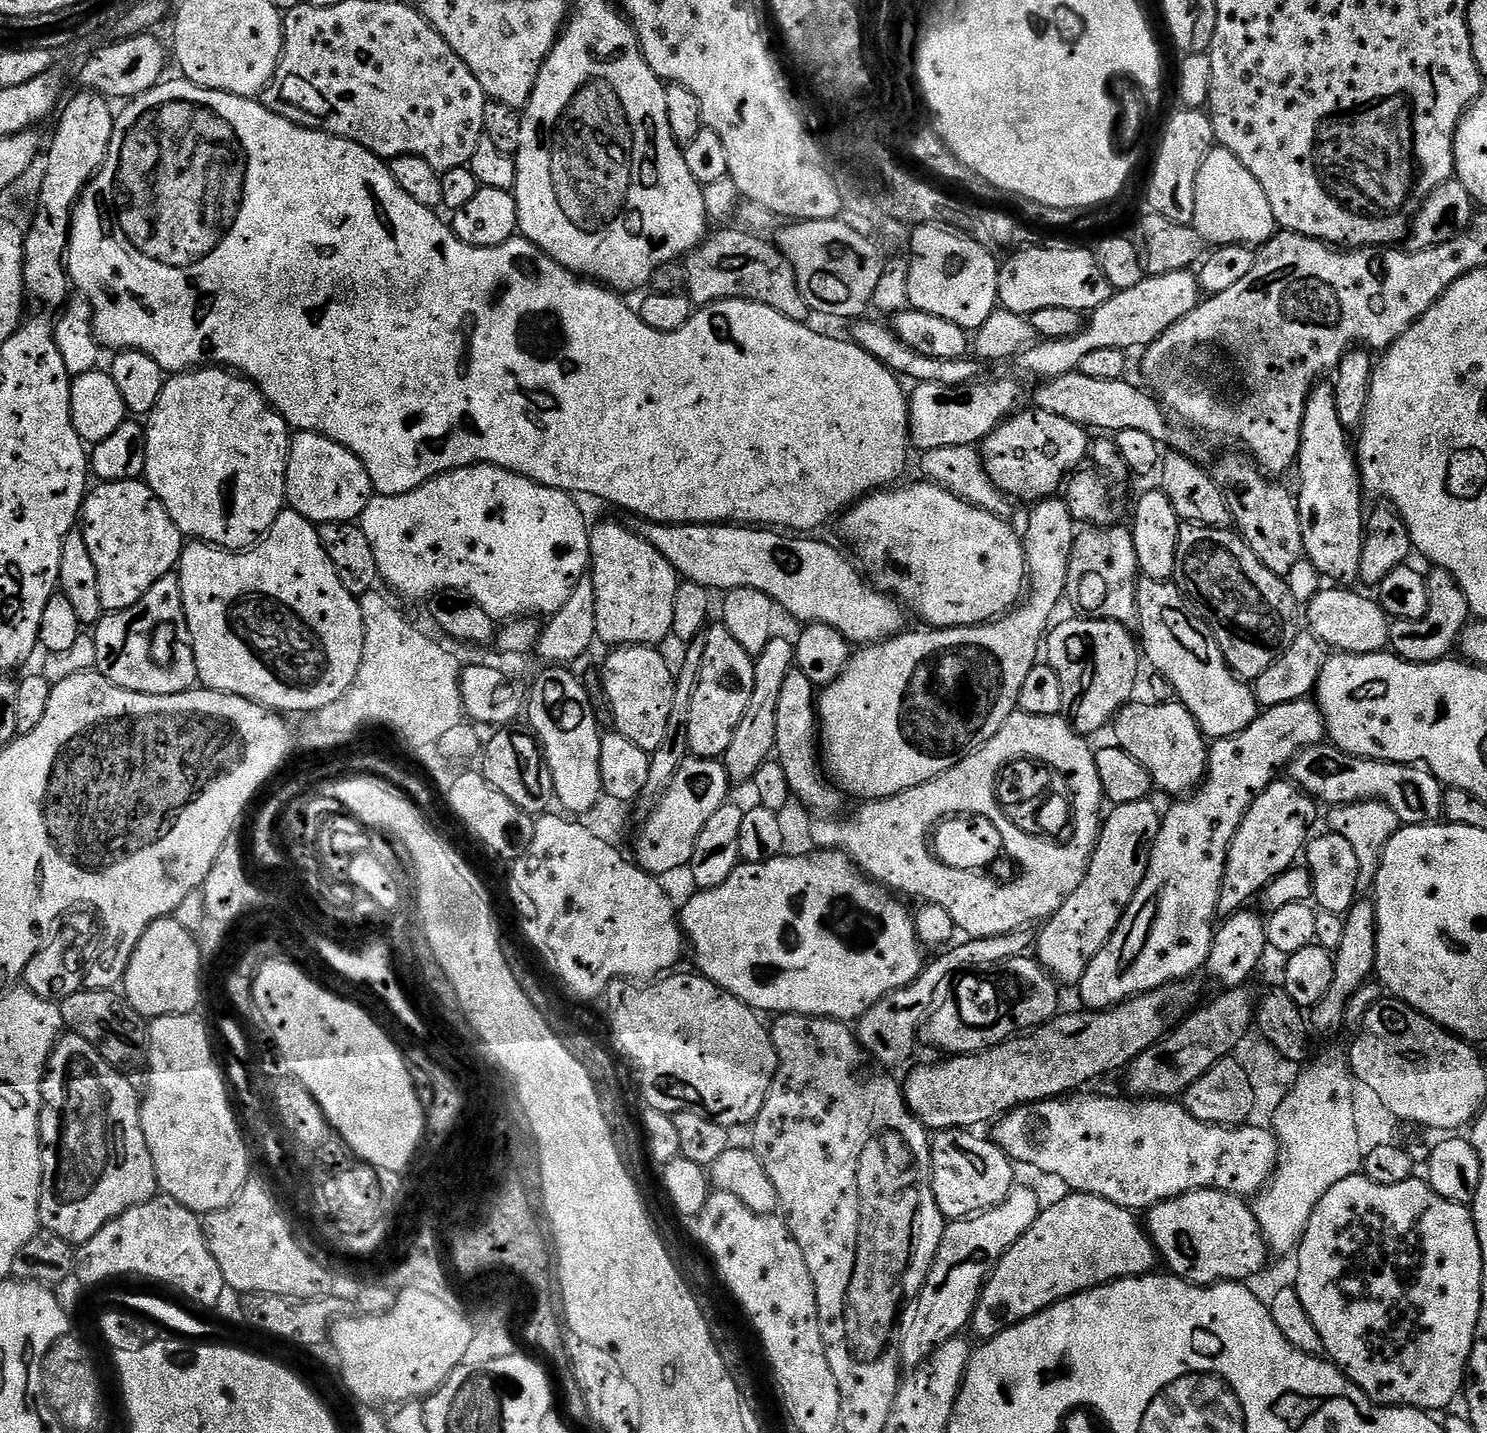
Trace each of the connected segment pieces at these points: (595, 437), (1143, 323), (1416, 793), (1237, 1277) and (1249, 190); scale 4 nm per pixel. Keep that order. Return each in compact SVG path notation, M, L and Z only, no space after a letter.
M168 78L168 79L165 79L165 80L164 80L164 81L163 81L163 82L161 82L161 83L159 83L159 84L157 84L157 85L156 85L156 87L155 87L155 88L152 88L152 89L150 89L150 90L149 90L149 92L144 92L144 93L142 93L142 94L141 94L141 96L138 96L138 97L135 97L135 99L133 99L133 100L132 100L132 101L131 101L131 102L128 102L128 103L125 103L125 104L124 104L124 105L123 105L123 107L121 107L121 108L124 108L124 109L122 109L122 110L121 110L121 112L120 112L120 109L119 109L119 112L118 112L118 115L117 115L117 116L116 116L116 125L115 125L115 126L114 126L114 134L113 134L113 135L112 135L112 137L111 137L111 138L110 138L110 150L109 150L109 151L108 151L108 153L107 153L107 154L106 154L106 162L105 162L105 163L104 163L104 164L103 164L103 166L101 166L101 167L100 167L100 168L99 168L99 169L98 169L98 171L97 171L97 172L96 172L96 177L94 177L94 178L93 178L93 179L92 179L92 181L91 181L91 182L90 182L90 183L88 183L88 184L87 184L87 186L85 186L85 188L84 188L84 192L83 192L83 194L82 194L82 195L80 195L80 201L79 201L79 202L78 202L78 203L76 203L76 208L75 208L75 210L73 210L73 211L72 211L72 228L71 228L71 230L70 230L70 231L69 231L69 232L68 232L68 250L67 250L67 253L66 253L66 267L67 267L67 270L68 270L68 278L69 278L69 281L70 281L70 284L71 284L71 287L72 287L72 288L73 288L73 289L75 289L75 291L76 291L76 292L77 292L77 293L79 293L79 295L82 295L82 296L84 296L84 297L85 297L85 299L87 299L87 300L88 300L88 302L89 302L89 304L90 304L90 306L91 306L91 307L92 307L92 321L93 321L93 322L94 322L94 330L95 330L95 331L96 331L96 338L97 338L97 340L99 340L99 341L100 341L100 343L101 343L101 345L103 345L103 347L104 347L104 348L105 348L105 349L108 349L108 348L112 348L112 349L111 349L111 350L127 350L127 351L129 351L129 352L141 352L141 353L142 353L142 354L146 354L146 355L147 355L147 356L149 356L149 357L150 357L150 358L154 358L154 362L158 362L158 366L159 366L159 367L160 367L160 368L161 368L161 370L162 370L162 371L164 371L164 373L165 373L165 374L179 374L179 373L182 373L182 372L187 372L187 371L189 371L189 370L192 370L192 369L195 369L195 368L196 368L196 367L197 367L197 366L219 366L219 367L221 367L221 368L226 368L226 369L229 369L229 370L231 370L231 371L233 371L233 372L235 372L235 373L237 373L237 374L243 374L243 376L245 376L245 377L246 377L246 379L248 379L248 380L253 380L253 381L254 381L254 383L255 383L255 384L256 384L256 385L257 385L257 386L258 386L258 390L259 390L259 391L260 391L260 392L261 392L261 393L262 393L262 394L263 394L263 395L264 395L264 396L265 396L265 397L266 397L266 398L267 398L267 400L268 400L268 402L269 402L269 404L271 404L271 405L272 405L272 407L273 407L273 408L275 408L275 410L276 410L276 413L277 413L277 414L278 414L278 415L280 415L280 416L281 416L281 417L282 417L282 418L283 418L283 419L284 419L284 420L285 420L285 421L286 421L286 423L288 423L288 427L289 427L289 429L292 429L292 430L295 430L295 431L296 431L296 432L317 432L317 433L318 433L318 434L322 434L322 435L323 435L323 436L325 436L325 437L326 437L326 438L330 438L330 439L331 439L331 440L333 440L333 441L334 441L334 442L338 442L338 446L346 446L346 450L350 450L350 454L354 454L354 455L355 455L355 456L356 456L356 457L358 457L358 459L360 459L360 461L361 461L361 462L362 462L362 466L366 466L366 474L370 474L370 482L371 482L371 483L372 483L372 487L373 487L373 489L375 489L375 491L376 491L376 492L377 492L377 493L379 493L379 495L382 495L382 496L397 496L397 495L398 495L398 494L410 494L410 490L418 490L418 486L422 486L422 485L423 485L423 484L425 484L425 483L426 483L426 482L430 482L430 481L431 481L431 480L433 480L433 478L435 478L435 477L436 477L436 476L441 476L441 475L442 475L442 474L446 474L446 473L447 473L447 472L453 472L453 471L454 471L454 470L458 470L458 469L459 469L459 468L468 468L468 467L470 467L470 466L471 466L471 465L472 465L472 464L493 464L493 466L495 466L495 467L496 467L496 468L505 468L505 470L506 470L506 471L507 471L507 472L513 472L513 473L514 473L514 474L518 474L518 475L519 475L519 476L521 476L521 477L522 477L522 478L530 478L530 479L531 479L531 480L533 480L533 481L534 481L534 482L538 482L538 483L539 483L539 484L541 484L541 485L542 485L542 486L546 486L546 487L547 487L547 488L553 488L553 489L554 489L554 490L562 490L562 491L563 491L563 492L570 492L570 493L573 493L573 494L579 494L579 495L580 495L580 496L581 496L581 497L583 497L583 496L582 496L582 495L584 495L584 496L597 496L597 498L598 498L598 499L600 499L600 500L609 500L609 502L610 502L610 503L612 503L612 504L613 504L613 506L614 506L614 507L616 507L616 508L625 508L625 510L626 510L626 511L628 511L628 512L633 512L633 514L634 514L634 515L636 515L636 516L641 516L641 518L642 518L642 519L641 519L641 521L644 521L644 522L651 522L651 523L653 523L653 524L719 524L719 523L722 523L722 524L735 524L735 525L737 525L737 526L771 526L771 527L772 527L772 528L773 528L773 529L776 529L776 530L787 530L787 531L788 531L788 532L789 532L789 533L792 533L792 534L812 534L812 533L815 533L815 532L812 532L812 531L814 531L814 530L815 530L815 528L820 528L820 527L822 527L822 526L823 526L823 524L828 524L828 523L830 523L830 522L831 522L831 520L832 520L832 519L834 519L834 518L835 518L835 516L836 516L836 515L837 515L837 516L836 516L836 519L837 519L837 517L839 517L839 516L840 516L840 515L841 515L841 514L843 514L843 513L845 513L845 512L847 512L847 511L848 511L848 509L849 509L849 508L851 508L851 507L852 507L852 505L853 505L853 504L855 504L855 503L856 503L856 501L857 501L857 500L860 500L860 499L861 499L861 498L862 498L862 497L863 497L863 496L868 496L868 495L870 495L870 493L871 493L871 492L879 492L879 491L881 491L881 490L883 490L883 489L885 489L885 488L887 488L887 487L889 487L889 486L892 486L892 485L895 485L895 484L896 484L896 483L897 483L897 482L900 482L900 481L903 481L903 480L900 480L900 479L902 479L902 478L903 478L903 476L904 476L904 471L906 471L906 470L907 470L907 468L908 468L908 452L909 452L909 453L910 453L910 437L909 437L909 434L908 434L908 398L909 398L909 393L908 393L908 392L907 392L907 391L906 391L906 388L905 388L905 392L904 392L904 388L903 388L903 386L902 386L902 385L900 385L900 384L903 384L903 383L902 383L902 380L901 380L901 377L899 377L899 376L897 376L897 375L896 375L896 373L895 373L895 372L891 372L891 371L890 371L890 369L889 369L889 368L888 368L888 367L886 367L886 365L885 365L885 364L883 364L883 363L882 363L882 362L878 362L878 361L877 361L877 360L875 360L875 358L874 358L874 357L873 357L873 356L871 356L871 355L870 355L870 354L866 354L866 350L862 350L862 349L861 349L861 348L860 348L860 347L859 347L859 346L857 346L857 344L854 344L854 343L852 343L852 341L851 341L851 339L848 339L848 338L844 338L844 340L835 340L835 338L834 338L834 337L832 337L832 336L823 336L823 334L822 334L822 333L820 333L820 332L815 332L815 330L814 330L814 329L812 329L812 328L807 328L807 327L808 327L808 326L809 326L809 325L808 325L808 324L807 324L807 323L804 323L804 322L801 322L801 321L799 321L799 320L791 320L791 319L790 319L790 318L786 318L786 314L778 314L778 310L770 310L770 306L766 306L766 305L765 305L765 304L759 304L759 303L758 303L758 302L750 302L750 301L749 301L749 300L715 300L715 302L714 302L714 303L713 303L713 304L706 304L706 305L703 305L703 307L701 307L701 308L700 308L700 309L699 309L699 310L696 310L696 311L693 311L693 313L692 313L692 317L691 317L691 318L690 318L690 322L686 322L686 326L682 326L682 330L674 330L674 331L673 331L673 332L663 332L663 331L662 331L662 330L654 330L654 326L646 326L646 322L642 322L642 318L641 318L641 317L640 317L640 313L639 313L639 311L637 311L637 309L636 309L636 308L635 308L635 307L633 307L633 305L632 305L632 308L631 308L631 306L630 306L630 305L628 305L628 304L627 304L627 302L626 302L626 301L624 301L624 300L627 300L627 299L625 299L625 297L624 297L624 296L623 296L623 295L621 295L621 293L619 293L619 292L617 292L617 291L615 291L615 290L613 290L613 289L612 289L612 288L611 288L611 287L608 287L608 286L605 286L605 285L603 285L603 284L601 284L601 283L599 283L599 282L593 282L593 281L592 281L592 280L591 280L591 279L588 279L588 278L585 278L585 277L583 277L583 276L577 276L577 275L576 275L576 273L575 273L575 271L573 271L573 269L570 269L570 268L563 268L563 267L562 267L562 266L561 266L561 264L560 264L560 261L558 261L558 260L555 260L555 259L554 259L554 258L550 258L550 257L549 257L549 256L548 256L548 255L547 255L547 254L545 254L545 253L544 253L544 252L543 252L543 250L542 250L542 249L540 249L540 247L538 247L538 245L536 245L536 244L532 244L532 243L531 243L531 242L529 242L529 241L528 241L528 239L526 239L526 238L513 238L513 239L510 239L510 240L508 240L508 241L507 241L507 242L506 242L506 243L504 243L504 244L503 244L503 245L502 245L502 246L494 246L494 247L493 247L493 248L475 248L475 247L474 247L474 246L470 246L470 245L469 245L469 244L467 244L467 243L466 243L466 242L462 242L462 241L461 241L461 240L459 240L459 239L458 239L458 237L456 237L456 235L455 235L455 234L453 234L453 233L452 233L452 229L451 229L451 227L449 227L449 225L448 225L448 224L447 224L447 223L445 223L445 221L444 221L444 224L443 224L443 222L442 222L442 221L440 221L440 220L439 220L439 218L438 218L438 217L436 217L436 215L437 215L437 213L436 213L436 212L435 212L435 211L433 211L433 209L430 209L430 208L427 208L427 207L426 207L426 206L422 206L422 202L414 202L414 198L410 198L410 194L406 194L406 190L402 190L402 186L398 186L398 182L394 182L394 178L393 178L393 177L392 177L392 170L391 170L391 167L389 167L389 165L388 165L388 164L387 164L387 163L385 163L385 161L383 161L383 160L381 160L381 159L380 159L380 157L379 157L379 156L375 156L375 155L374 155L374 153L372 153L372 152L371 152L371 151L370 151L370 150L366 150L366 149L365 149L365 148L364 148L364 147L362 147L362 146L361 146L361 145L360 145L360 144L356 144L356 143L355 143L355 142L354 142L354 141L352 141L352 140L347 140L347 138L346 138L346 137L344 137L344 136L332 136L332 135L330 135L330 133L328 133L328 132L322 132L322 131L320 131L320 129L318 129L318 128L304 128L304 127L302 127L302 126L301 126L301 124L295 124L295 123L294 123L294 122L290 122L290 121L289 121L289 120L287 120L287 119L286 119L286 118L282 118L282 117L281 117L281 116L279 116L279 115L278 115L278 114L274 114L274 113L273 113L273 112L272 112L272 111L270 111L270 109L268 109L268 108L267 108L267 107L266 107L266 105L264 105L264 103L263 103L263 102L261 102L261 101L260 101L260 100L259 100L259 99L256 99L256 98L253 98L253 97L250 97L250 96L235 96L235 95L234 95L234 94L230 94L230 93L229 93L229 92L219 92L219 91L218 91L218 90L214 90L214 89L213 89L213 88L199 88L199 86L198 86L198 85L197 85L197 84L191 84L191 82L190 82L190 81L189 81L189 80L185 80L185 79L183 79L183 78L177 78L177 80L171 80L171 78Z
M1195 271L1161 276L1145 275L1138 286L1130 286L1130 290L1121 292L1113 291L1112 297L1087 317L1078 334L1061 340L1041 339L1020 352L1018 362L1026 371L1040 376L1036 378L1053 380L1055 376L1077 371L1082 358L1086 358L1086 354L1091 354L1094 350L1143 350L1162 334L1166 334L1166 330L1174 326L1174 322L1186 318L1186 314L1190 314L1190 310L1194 310L1201 299L1200 282Z
M1321 742L1299 752L1286 772L1293 784L1321 805L1337 806L1378 800L1393 808L1404 826L1435 824L1444 815L1445 785L1423 766L1368 760L1364 756L1343 752L1331 742Z
M1213 1188L1187 1192L1147 1209L1146 1231L1152 1238L1159 1259L1168 1263L1167 1271L1187 1280L1189 1284L1207 1286L1225 1282L1248 1282L1251 1276L1258 1275L1267 1266L1268 1256L1270 1257L1269 1246L1258 1226L1258 1218L1252 1212L1252 1204L1243 1196Z
M1216 146L1212 151L1206 154L1206 158L1202 162L1202 166L1198 170L1198 182L1194 186L1194 218L1191 223L1195 228L1200 239L1208 246L1219 246L1221 244L1246 244L1249 246L1263 246L1276 235L1278 225L1274 218L1274 210L1270 210L1270 201L1266 199L1266 193L1262 190L1262 186L1258 186L1258 178L1254 178L1254 174L1250 174L1250 170L1246 170L1246 166L1242 166L1242 162L1238 162L1238 158L1234 158L1234 154L1230 154L1230 150Z

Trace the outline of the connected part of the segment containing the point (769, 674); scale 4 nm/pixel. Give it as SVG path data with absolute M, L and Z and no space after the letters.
M780 634L773 635L770 642L766 642L766 650L762 650L760 656L755 657L754 666L754 695L750 698L750 706L746 706L746 714L742 714L742 722L738 722L738 730L734 730L734 738L722 758L722 763L728 771L729 781L733 785L744 784L747 780L750 782L756 780L756 772L767 762L776 751L776 721L778 719L778 697L782 691L782 682L786 682L786 674L796 663L796 649L791 639Z

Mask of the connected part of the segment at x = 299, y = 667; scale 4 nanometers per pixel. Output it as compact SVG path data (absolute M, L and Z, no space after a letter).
M285 507L284 511L278 514L267 536L251 550L225 550L203 542L189 543L180 553L178 575L182 586L182 606L186 610L186 622L194 646L196 675L203 687L211 692L241 696L264 708L271 708L277 714L289 714L288 712L315 714L326 706L343 700L352 689L354 678L358 678L358 670L362 666L362 650L366 642L360 601L350 594L350 590L346 590L346 586L342 586L342 578L338 578L338 570L334 570L334 562L330 562L330 554L326 554L322 546L319 527L302 514L295 512L293 508Z

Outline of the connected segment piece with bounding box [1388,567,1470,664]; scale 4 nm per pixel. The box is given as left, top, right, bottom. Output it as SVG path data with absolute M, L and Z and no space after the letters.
M1433 567L1427 573L1430 606L1421 620L1396 620L1391 625L1388 643L1391 651L1404 660L1415 664L1432 664L1435 660L1445 659L1448 652L1457 647L1460 635L1470 623L1468 599L1458 586L1458 582L1446 570Z

